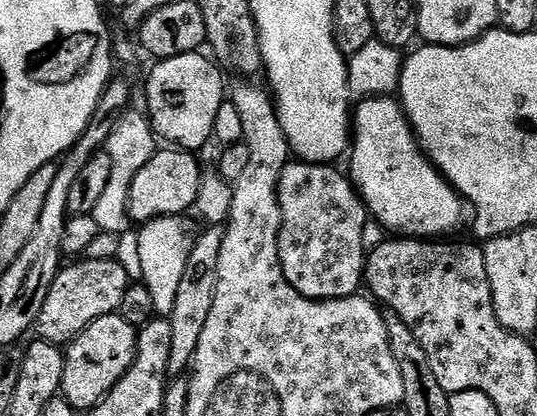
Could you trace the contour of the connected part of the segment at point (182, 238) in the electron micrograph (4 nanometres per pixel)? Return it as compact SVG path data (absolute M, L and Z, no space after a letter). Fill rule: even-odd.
M185 215L165 216L149 220L138 231L138 268L142 271L141 283L152 294L152 306L159 317L169 318L172 305L176 303L176 293L180 281L184 279L184 266L192 254L196 228L186 221Z

